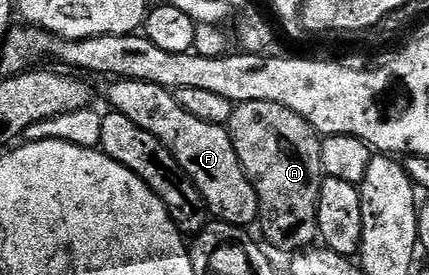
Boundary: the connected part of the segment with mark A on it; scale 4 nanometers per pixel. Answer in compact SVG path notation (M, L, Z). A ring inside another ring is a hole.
M245 103L235 105L229 126L231 142L237 151L237 159L250 179L251 185L257 191L259 200L258 228L263 228L267 236L266 244L275 249L291 249L302 251L312 248L321 233L321 223L317 219L319 192L323 186L324 171L321 163L320 134L301 115L289 111L289 107L281 107L281 103Z

